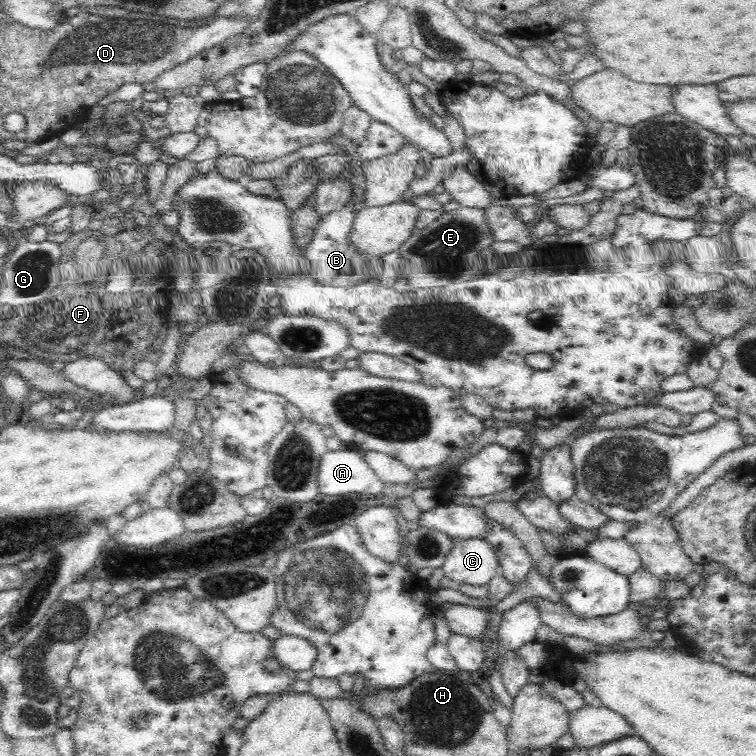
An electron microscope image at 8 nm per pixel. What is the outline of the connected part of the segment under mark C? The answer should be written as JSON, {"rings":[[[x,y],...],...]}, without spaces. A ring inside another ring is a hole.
{"rings":[[[482,537],[462,540],[454,538],[453,546],[449,556],[446,556],[444,565],[444,576],[458,582],[458,584],[470,584],[470,586],[487,586],[490,579],[500,573],[500,560],[495,550],[486,539]]]}

